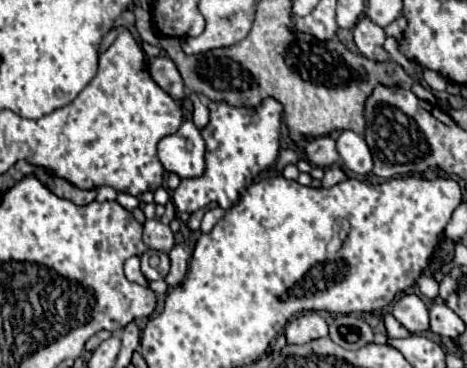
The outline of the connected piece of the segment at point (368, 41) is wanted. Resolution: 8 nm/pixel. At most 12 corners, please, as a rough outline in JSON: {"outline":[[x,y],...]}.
{"outline":[[369,18],[353,30],[359,52],[369,60],[387,60],[385,30]]}

